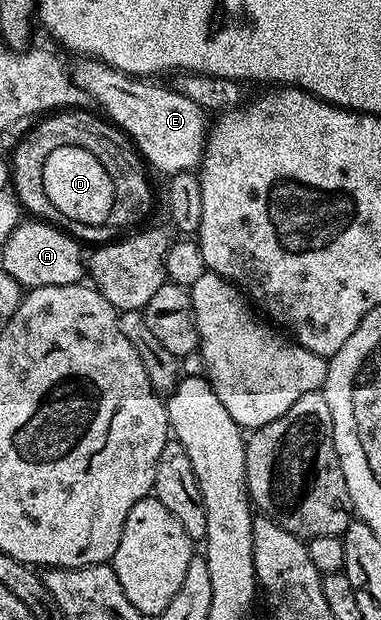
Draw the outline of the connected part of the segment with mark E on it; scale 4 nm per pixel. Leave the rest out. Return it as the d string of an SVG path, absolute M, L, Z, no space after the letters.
M84 58L79 63L74 71L77 87L90 94L99 107L108 111L107 119L127 134L128 139L136 145L136 151L153 169L156 167L163 174L171 174L190 172L199 165L210 127L205 109L190 102L190 98L176 91L175 87L163 88L156 84L160 82L128 76L109 64L101 64L99 60Z

